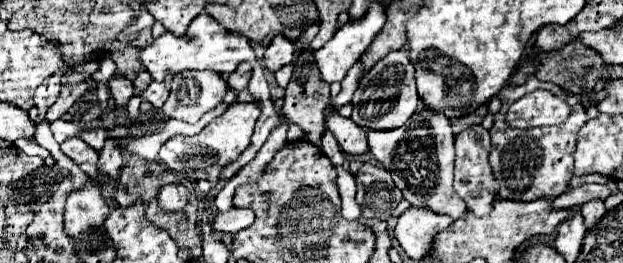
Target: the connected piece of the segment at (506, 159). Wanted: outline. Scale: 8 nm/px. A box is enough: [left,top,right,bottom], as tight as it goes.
[490,76,588,202]

